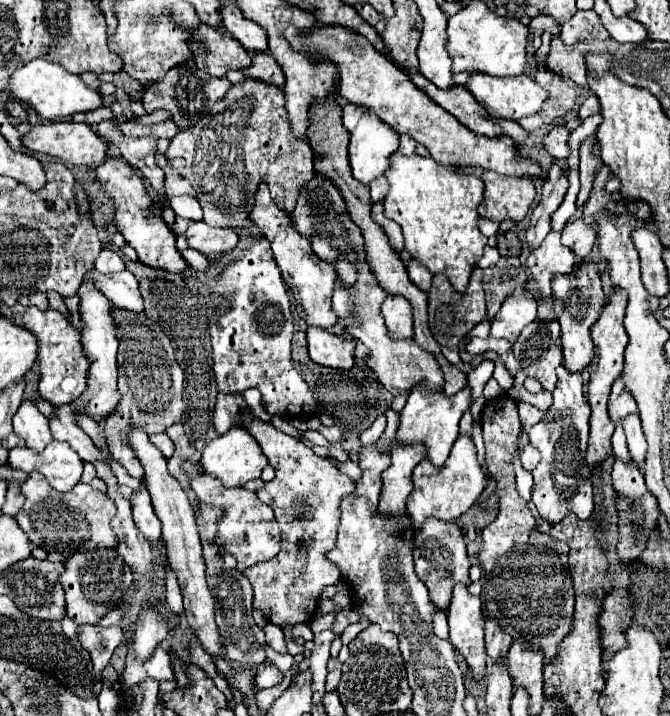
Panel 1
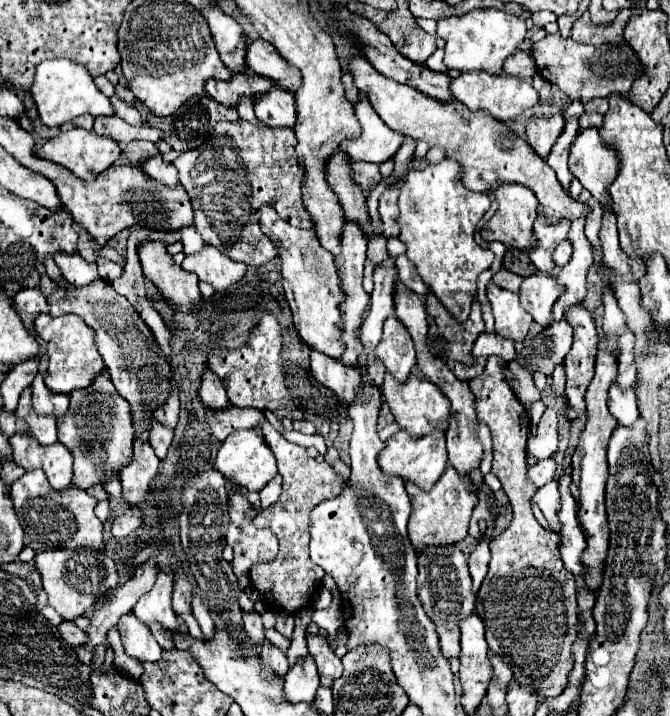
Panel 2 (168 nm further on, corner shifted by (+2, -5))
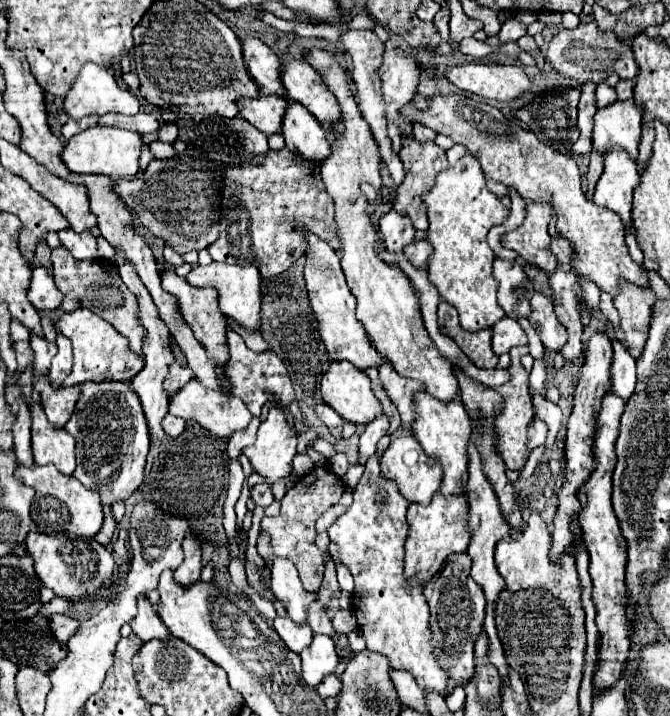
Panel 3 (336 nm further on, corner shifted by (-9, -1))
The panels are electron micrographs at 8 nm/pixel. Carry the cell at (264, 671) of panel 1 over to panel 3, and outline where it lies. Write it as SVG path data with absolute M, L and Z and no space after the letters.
M276 617L274 629L280 635L280 639L286 643L286 647L294 653L302 653L312 643L312 629L308 625L296 625L290 617Z

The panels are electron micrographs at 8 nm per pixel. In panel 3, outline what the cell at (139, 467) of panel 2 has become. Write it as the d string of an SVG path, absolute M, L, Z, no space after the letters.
M116 253L116 261L118 265L118 273L124 281L124 285L128 289L132 289L132 293L136 295L138 299L138 315L140 315L140 323L144 323L144 329L148 331L148 343L144 343L144 369L132 379L132 387L134 391L138 393L140 401L142 401L142 409L144 409L144 415L146 415L146 423L148 423L148 431L150 435L160 443L166 433L162 429L162 419L164 415L168 413L168 395L162 387L162 381L166 379L166 373L168 373L168 365L174 361L170 349L168 349L168 339L170 339L170 331L168 327L164 327L164 321L158 317L158 311L156 311L156 305L152 303L152 297L148 293L148 289L144 287L144 283L140 281L140 277L136 275L136 271L132 271L132 267L128 267L128 263L124 263L124 259L120 259L120 253Z

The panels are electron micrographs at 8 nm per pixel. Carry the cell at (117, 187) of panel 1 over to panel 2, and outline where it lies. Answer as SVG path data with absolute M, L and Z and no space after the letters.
M159 241L143 243L139 247L143 275L157 287L157 291L179 311L197 311L201 303L199 279L193 273L173 265L171 255Z

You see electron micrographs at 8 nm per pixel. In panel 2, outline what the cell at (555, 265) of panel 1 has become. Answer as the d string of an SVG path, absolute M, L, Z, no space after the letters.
M539 271L535 275L523 279L521 291L519 291L521 307L525 311L529 311L533 321L537 325L541 325L543 329L549 327L549 323L553 323L551 307L559 295L561 295L561 287L557 285L557 279L555 277L549 279Z

